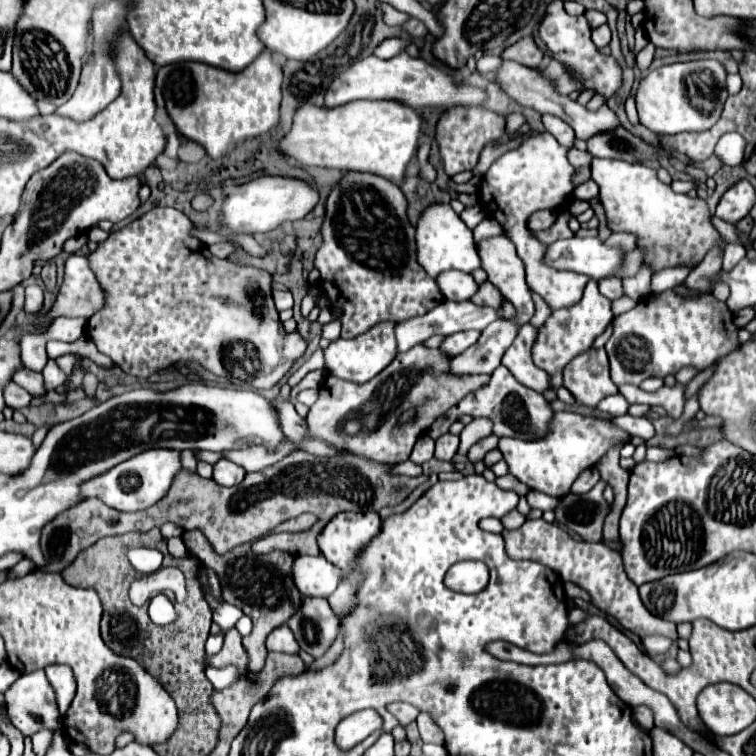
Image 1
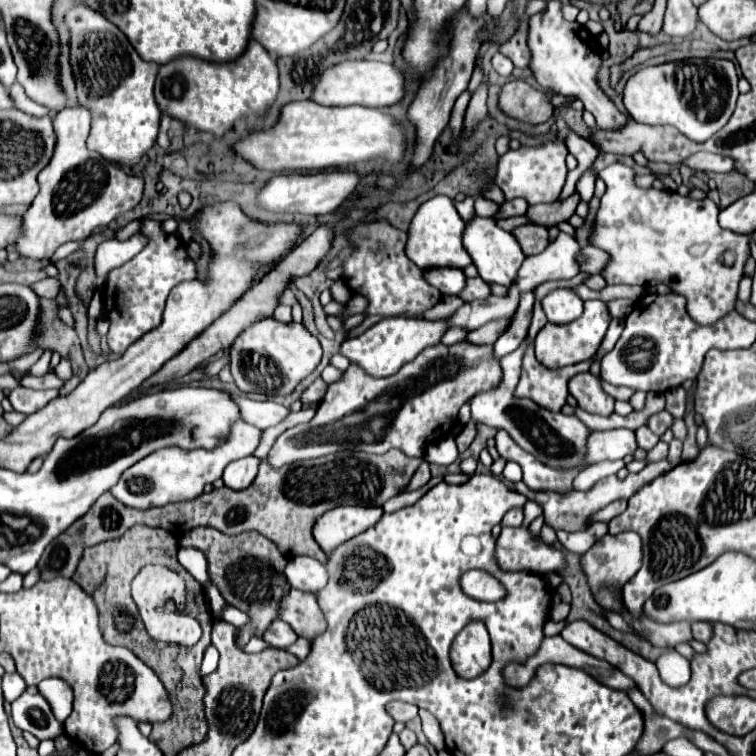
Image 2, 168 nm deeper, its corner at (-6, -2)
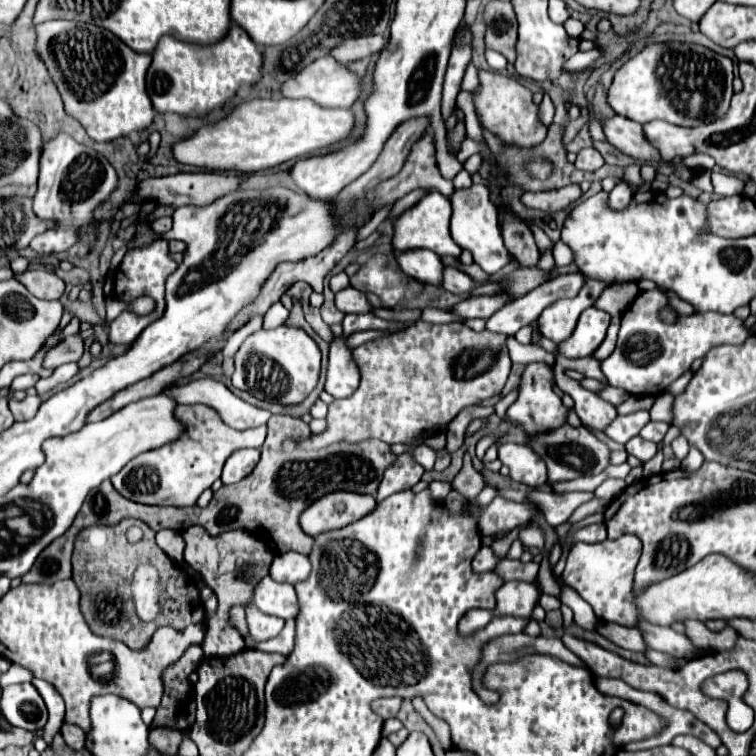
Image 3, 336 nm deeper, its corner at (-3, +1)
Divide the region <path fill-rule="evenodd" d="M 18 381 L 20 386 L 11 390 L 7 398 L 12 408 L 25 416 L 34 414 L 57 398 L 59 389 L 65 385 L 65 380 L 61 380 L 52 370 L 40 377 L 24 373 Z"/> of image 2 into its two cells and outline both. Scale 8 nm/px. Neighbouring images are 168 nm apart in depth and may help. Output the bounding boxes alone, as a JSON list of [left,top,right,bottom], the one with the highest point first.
[[18,370,65,390],[7,386,59,416]]

